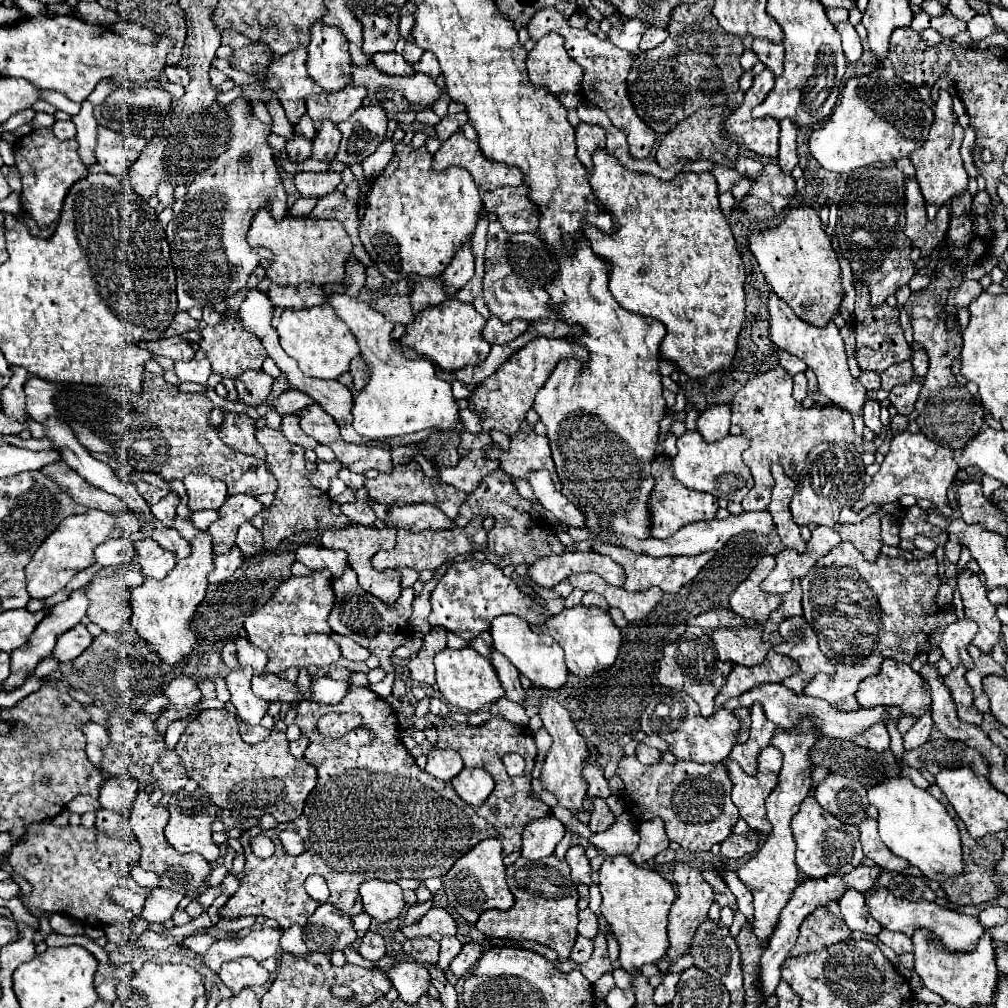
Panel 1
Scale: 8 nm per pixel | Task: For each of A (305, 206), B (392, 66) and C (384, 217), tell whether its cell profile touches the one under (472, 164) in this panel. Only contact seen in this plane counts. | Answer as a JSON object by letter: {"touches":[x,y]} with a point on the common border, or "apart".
{"A":"apart","B":"apart","C":{"touches":[456,166]}}

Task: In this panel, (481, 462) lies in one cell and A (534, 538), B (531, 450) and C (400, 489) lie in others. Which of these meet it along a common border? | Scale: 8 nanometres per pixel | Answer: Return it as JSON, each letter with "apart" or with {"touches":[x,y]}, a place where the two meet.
{"A":{"touches":[482,481]},"B":{"touches":[492,459]},"C":{"touches":[452,486]}}

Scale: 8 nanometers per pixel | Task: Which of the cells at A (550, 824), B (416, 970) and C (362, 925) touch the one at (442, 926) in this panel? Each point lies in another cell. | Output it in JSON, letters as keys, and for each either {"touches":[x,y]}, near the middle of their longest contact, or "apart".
{"A":"apart","B":"apart","C":"apart"}

